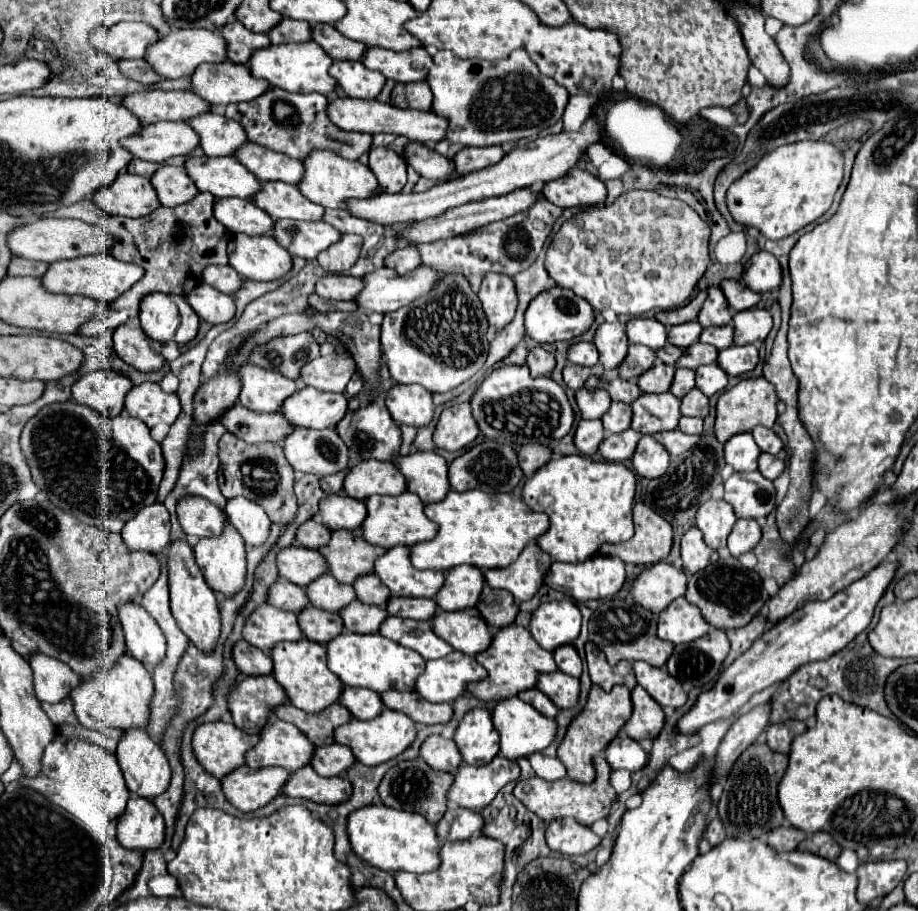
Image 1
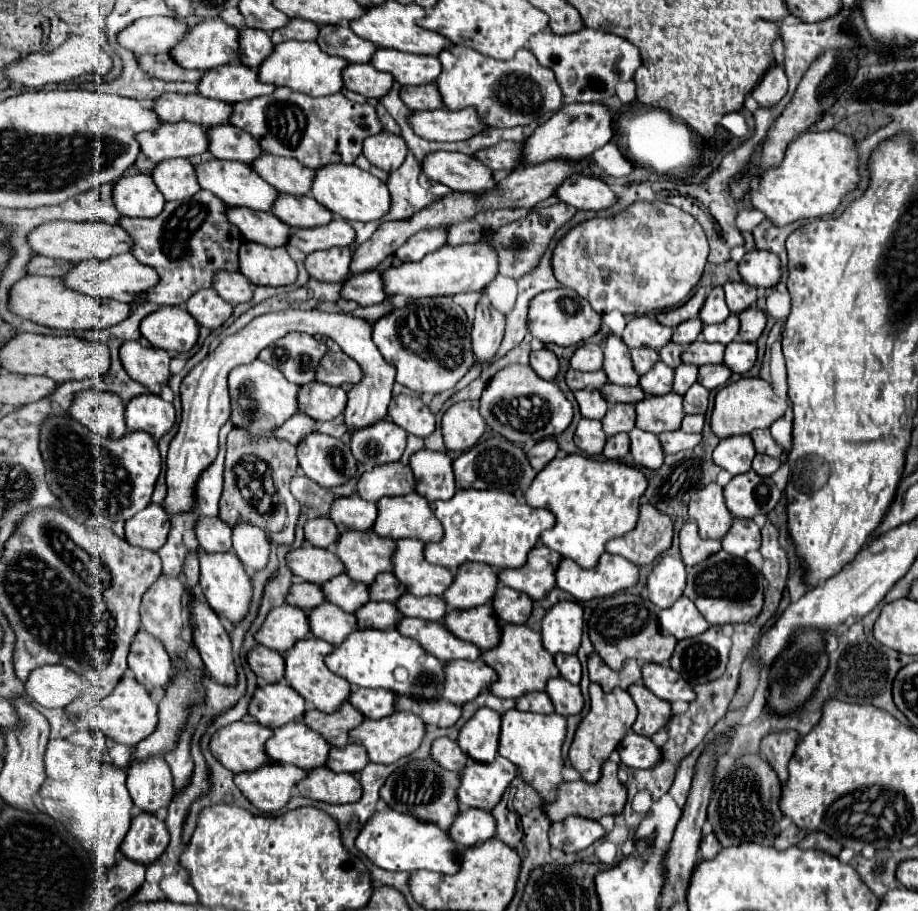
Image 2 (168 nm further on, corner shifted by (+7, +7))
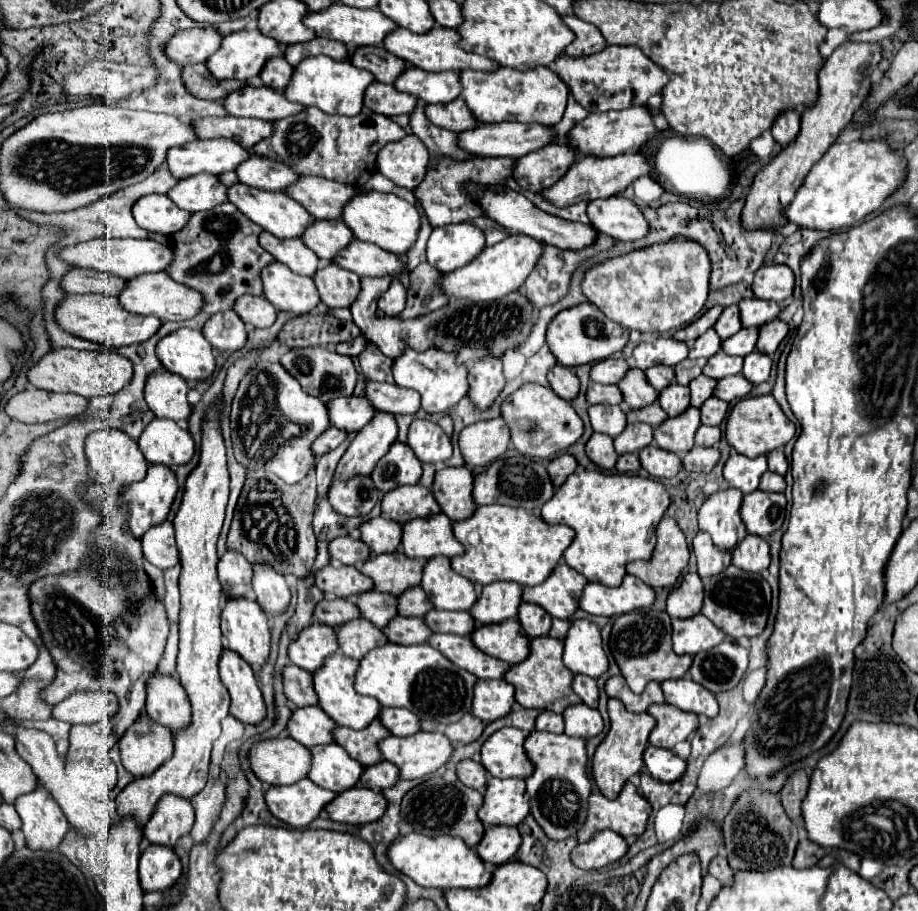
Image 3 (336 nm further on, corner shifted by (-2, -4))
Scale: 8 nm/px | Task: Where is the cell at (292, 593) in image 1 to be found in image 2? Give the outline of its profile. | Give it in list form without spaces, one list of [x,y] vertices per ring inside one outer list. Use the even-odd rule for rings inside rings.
[[[294,583],[290,587],[290,593],[286,597],[286,601],[294,607],[302,607],[304,611],[310,611],[318,605],[322,605],[326,601],[326,595],[322,593],[320,585],[314,583]]]

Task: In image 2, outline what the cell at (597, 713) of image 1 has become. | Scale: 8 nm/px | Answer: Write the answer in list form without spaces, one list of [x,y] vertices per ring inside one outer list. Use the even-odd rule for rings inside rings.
[[[598,683],[590,685],[590,701],[592,701],[592,709],[582,719],[582,723],[578,725],[578,731],[574,735],[568,759],[570,759],[572,767],[580,771],[584,781],[596,783],[602,775],[604,761],[610,757],[612,751],[616,751],[622,737],[632,729],[632,725],[636,721],[636,705],[634,705],[628,691],[612,689],[610,693],[604,693]]]

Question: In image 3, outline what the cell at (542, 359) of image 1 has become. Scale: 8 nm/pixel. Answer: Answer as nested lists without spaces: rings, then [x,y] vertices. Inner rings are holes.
[[[555,364],[549,374],[547,374],[547,380],[549,380],[549,386],[553,388],[553,392],[557,396],[561,396],[563,400],[573,400],[579,392],[579,378],[575,376],[575,372],[567,366],[561,366],[561,364]]]

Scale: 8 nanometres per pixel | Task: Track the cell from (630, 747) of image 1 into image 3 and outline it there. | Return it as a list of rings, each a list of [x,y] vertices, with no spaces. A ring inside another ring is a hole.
[[[655,746],[645,748],[643,760],[645,760],[645,768],[649,770],[649,774],[659,782],[675,782],[683,776],[687,768],[685,760],[675,756],[671,750],[663,750]]]

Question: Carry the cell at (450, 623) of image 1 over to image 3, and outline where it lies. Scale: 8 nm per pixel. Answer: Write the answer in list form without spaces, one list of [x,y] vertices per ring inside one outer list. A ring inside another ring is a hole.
[[[509,618],[499,624],[479,626],[469,634],[469,638],[485,654],[509,664],[517,664],[529,654],[529,638],[525,636],[517,618]]]

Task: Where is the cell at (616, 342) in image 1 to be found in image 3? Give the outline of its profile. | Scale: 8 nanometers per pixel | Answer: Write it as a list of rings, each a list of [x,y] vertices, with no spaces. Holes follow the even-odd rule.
[[[629,368],[623,380],[617,384],[623,392],[623,400],[629,408],[643,408],[647,404],[653,404],[657,400],[657,390],[647,382],[645,372],[639,368]]]

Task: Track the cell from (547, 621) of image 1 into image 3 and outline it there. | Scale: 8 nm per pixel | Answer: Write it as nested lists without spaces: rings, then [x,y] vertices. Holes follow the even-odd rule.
[[[585,618],[573,620],[563,644],[563,662],[573,674],[597,678],[607,670],[609,662],[601,644],[601,634],[593,622]]]

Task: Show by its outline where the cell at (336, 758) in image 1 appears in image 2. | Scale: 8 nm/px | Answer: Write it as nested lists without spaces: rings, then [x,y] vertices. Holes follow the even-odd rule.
[[[352,743],[352,745],[342,747],[342,749],[334,747],[330,751],[326,767],[332,769],[332,771],[336,771],[336,773],[344,771],[344,773],[352,773],[354,775],[354,773],[362,771],[364,765],[368,765],[368,763],[370,763],[370,759],[368,759],[366,749],[362,749],[362,745]]]

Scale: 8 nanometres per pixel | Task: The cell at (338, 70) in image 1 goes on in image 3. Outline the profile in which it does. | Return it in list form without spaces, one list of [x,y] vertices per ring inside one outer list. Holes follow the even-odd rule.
[[[371,82],[365,90],[365,106],[383,116],[397,116],[397,114],[411,114],[415,108],[415,96],[397,92],[393,84]]]

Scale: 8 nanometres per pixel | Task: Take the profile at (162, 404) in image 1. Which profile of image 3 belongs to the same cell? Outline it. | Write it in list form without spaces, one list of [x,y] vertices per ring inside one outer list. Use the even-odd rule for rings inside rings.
[[[153,418],[139,436],[139,448],[151,464],[185,464],[195,452],[191,434],[175,420]]]

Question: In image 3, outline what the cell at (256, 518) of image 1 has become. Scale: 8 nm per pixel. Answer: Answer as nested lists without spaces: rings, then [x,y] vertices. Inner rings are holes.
[[[253,564],[253,592],[267,616],[279,614],[289,604],[291,592],[281,572],[269,564]]]

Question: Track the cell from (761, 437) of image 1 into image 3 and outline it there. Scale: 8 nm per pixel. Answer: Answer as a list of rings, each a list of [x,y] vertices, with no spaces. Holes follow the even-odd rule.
[[[781,448],[771,450],[771,452],[767,454],[767,460],[769,460],[769,470],[771,470],[771,472],[777,472],[777,474],[785,476],[785,472],[787,472],[787,468],[789,468],[789,462],[787,462],[787,458],[785,458],[785,454],[783,454]]]

